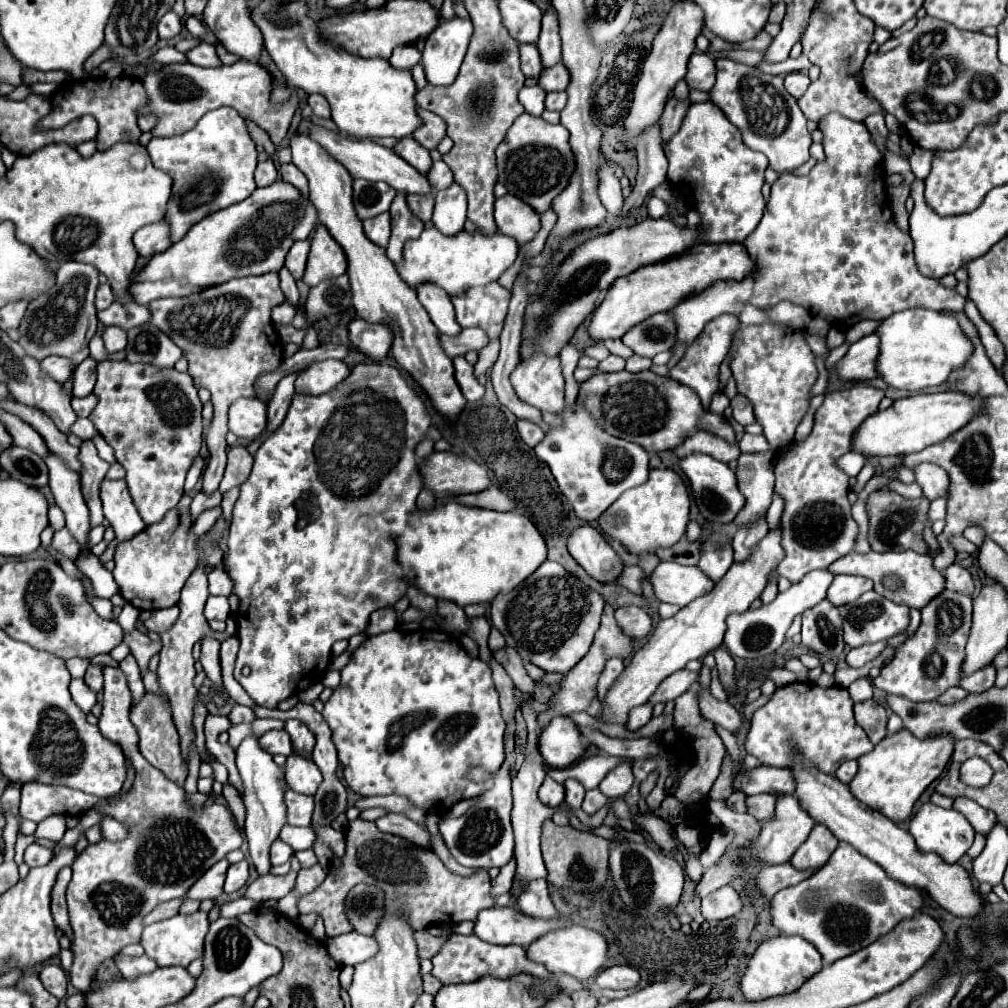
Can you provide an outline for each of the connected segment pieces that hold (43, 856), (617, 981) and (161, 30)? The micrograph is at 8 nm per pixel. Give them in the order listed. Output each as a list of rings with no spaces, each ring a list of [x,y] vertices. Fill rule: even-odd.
[[[32,843],[24,853],[24,861],[28,867],[42,867],[50,859],[52,859],[52,849],[46,849],[46,847],[36,845],[36,843]]]
[[[612,965],[598,973],[596,985],[600,989],[632,989],[640,981],[640,973],[628,965]]]
[[[170,11],[158,23],[158,37],[160,39],[172,39],[172,37],[176,37],[180,33],[180,29],[182,29],[180,17],[174,11]]]

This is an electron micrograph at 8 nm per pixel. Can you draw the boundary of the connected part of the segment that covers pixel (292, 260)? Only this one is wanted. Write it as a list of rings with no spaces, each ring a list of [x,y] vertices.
[[[310,239],[306,241],[296,241],[288,255],[286,255],[286,269],[294,275],[294,279],[302,279],[304,269],[306,269],[306,257],[310,251]]]

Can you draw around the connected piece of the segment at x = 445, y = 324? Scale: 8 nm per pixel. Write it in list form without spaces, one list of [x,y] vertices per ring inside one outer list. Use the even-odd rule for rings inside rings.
[[[420,283],[420,287],[416,287],[416,293],[418,293],[418,301],[428,311],[438,333],[458,335],[462,331],[460,327],[456,327],[450,295],[442,287],[438,287],[436,283]]]

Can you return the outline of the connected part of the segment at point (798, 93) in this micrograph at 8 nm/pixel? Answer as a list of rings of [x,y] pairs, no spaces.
[[[788,73],[788,75],[784,77],[784,87],[786,87],[786,91],[788,91],[792,97],[796,97],[796,99],[804,95],[804,91],[808,89],[808,85],[810,85],[810,79],[808,79],[806,73]]]

